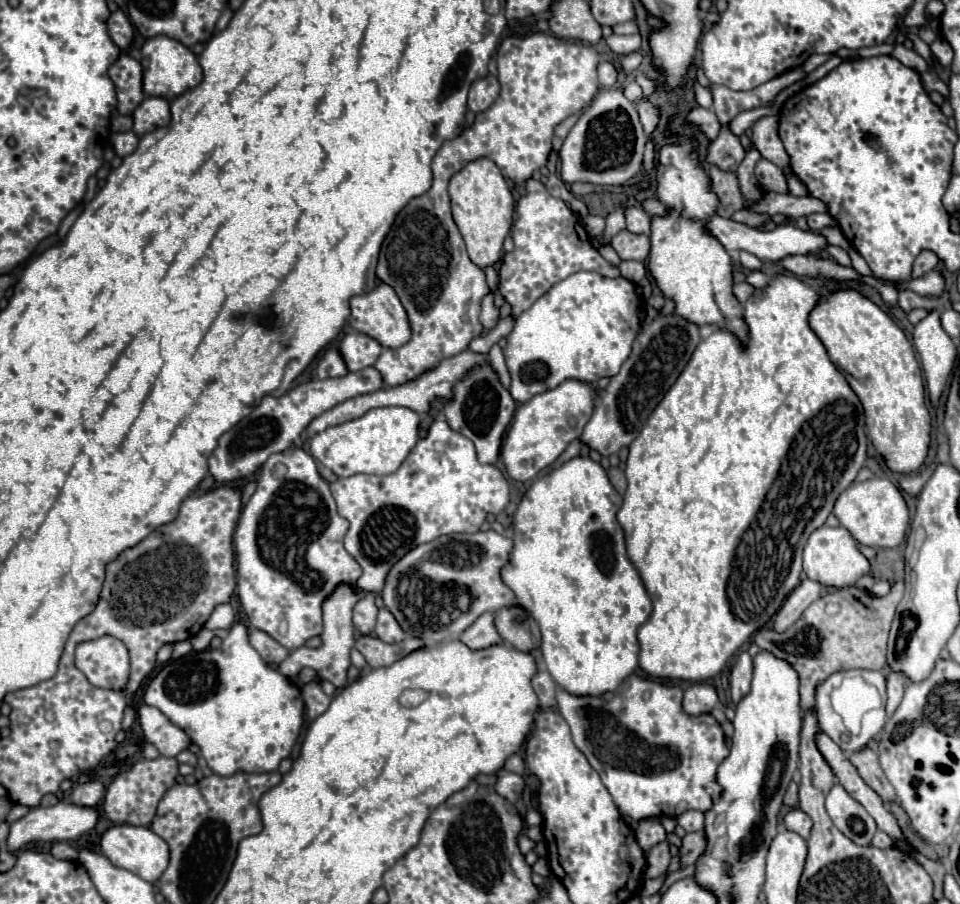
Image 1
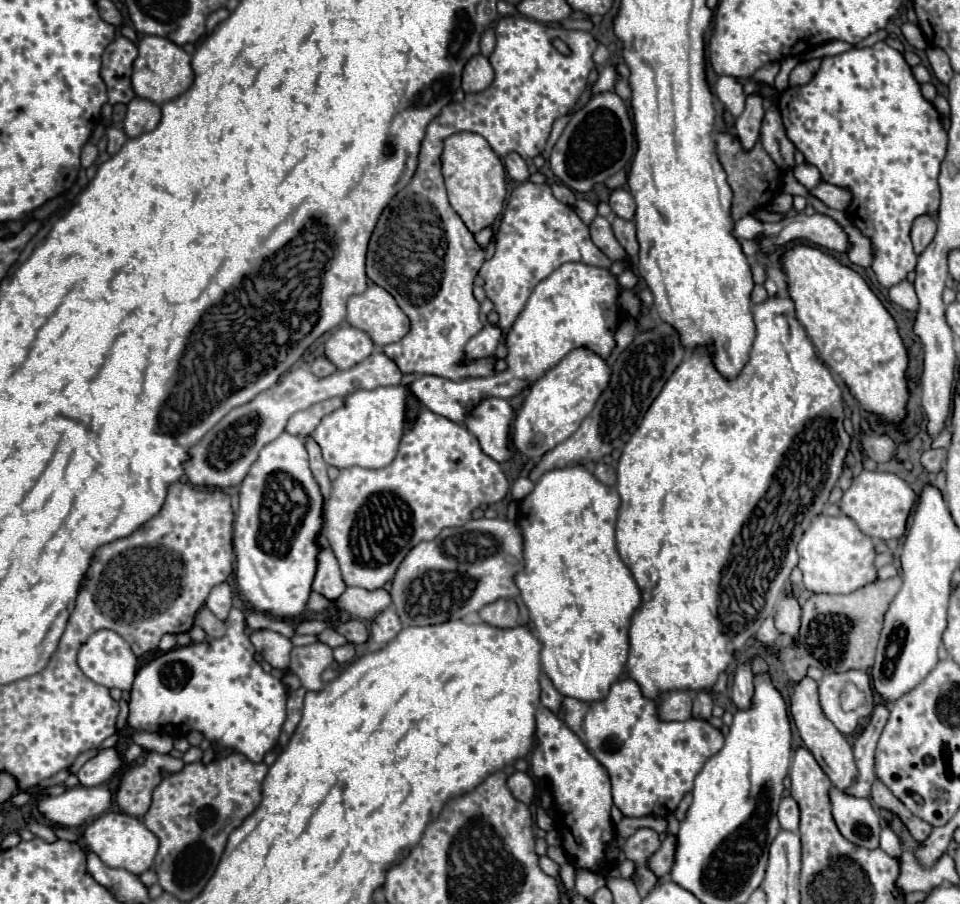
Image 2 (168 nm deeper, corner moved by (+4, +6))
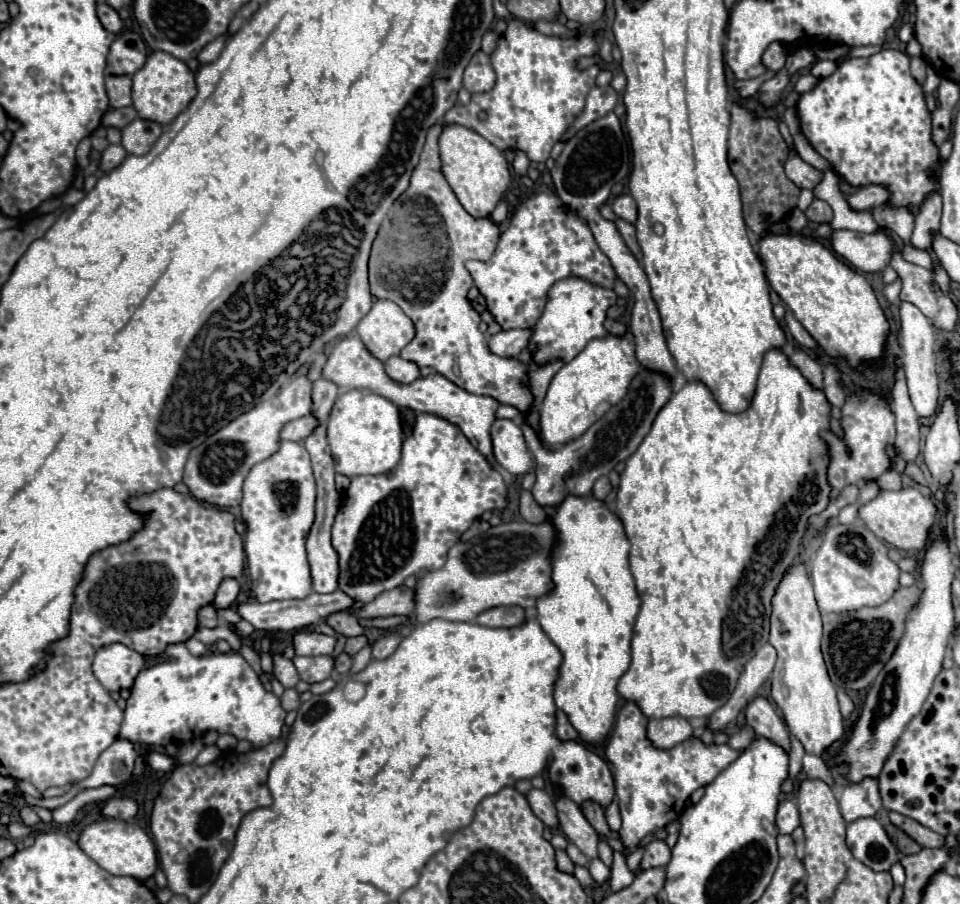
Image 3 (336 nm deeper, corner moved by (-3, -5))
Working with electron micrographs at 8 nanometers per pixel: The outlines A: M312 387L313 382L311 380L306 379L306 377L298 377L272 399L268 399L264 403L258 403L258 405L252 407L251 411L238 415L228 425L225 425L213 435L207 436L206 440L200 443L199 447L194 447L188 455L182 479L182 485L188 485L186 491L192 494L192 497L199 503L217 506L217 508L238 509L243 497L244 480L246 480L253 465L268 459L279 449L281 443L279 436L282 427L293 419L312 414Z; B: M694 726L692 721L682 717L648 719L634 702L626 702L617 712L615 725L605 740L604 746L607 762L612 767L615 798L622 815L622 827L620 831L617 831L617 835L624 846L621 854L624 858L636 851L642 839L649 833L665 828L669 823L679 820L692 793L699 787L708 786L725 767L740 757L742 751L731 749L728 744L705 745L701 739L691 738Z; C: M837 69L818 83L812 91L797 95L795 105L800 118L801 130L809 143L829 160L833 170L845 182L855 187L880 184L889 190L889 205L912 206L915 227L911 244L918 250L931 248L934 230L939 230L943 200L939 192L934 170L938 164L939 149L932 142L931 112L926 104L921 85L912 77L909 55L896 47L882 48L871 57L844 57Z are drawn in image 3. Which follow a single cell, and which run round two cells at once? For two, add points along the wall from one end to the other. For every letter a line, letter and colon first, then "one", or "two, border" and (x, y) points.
A: one
B: two, border (649, 719), (645, 726), (645, 737), (656, 748), (670, 748), (688, 737), (690, 738)
C: two, border (938, 190), (932, 190), (923, 197), (916, 214)

